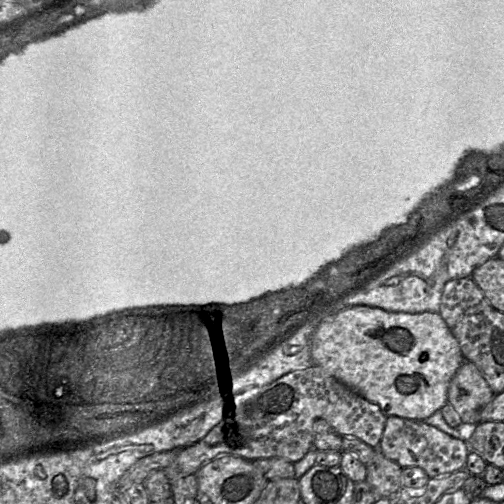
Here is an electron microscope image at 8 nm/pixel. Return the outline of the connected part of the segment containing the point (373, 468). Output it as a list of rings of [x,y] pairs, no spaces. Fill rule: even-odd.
[[[378,449],[373,459],[365,465],[367,467],[366,481],[373,487],[378,497],[388,496],[403,488],[403,468],[386,458]]]

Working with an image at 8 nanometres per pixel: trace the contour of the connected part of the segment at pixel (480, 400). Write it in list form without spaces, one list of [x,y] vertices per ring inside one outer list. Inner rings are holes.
[[[467,360],[458,368],[448,389],[448,402],[466,428],[472,428],[480,421],[481,410],[494,396],[477,366]]]

